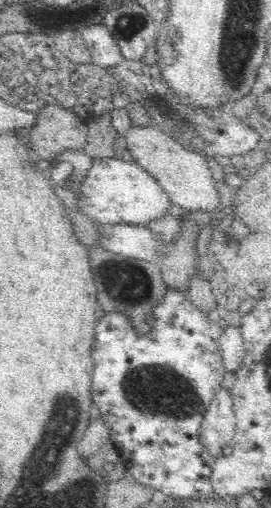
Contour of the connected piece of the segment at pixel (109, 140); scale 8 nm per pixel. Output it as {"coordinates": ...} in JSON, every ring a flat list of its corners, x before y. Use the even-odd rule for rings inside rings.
{"coordinates":[[111,110,88,123,84,152,92,159,113,158,114,148,122,135,111,125]]}

